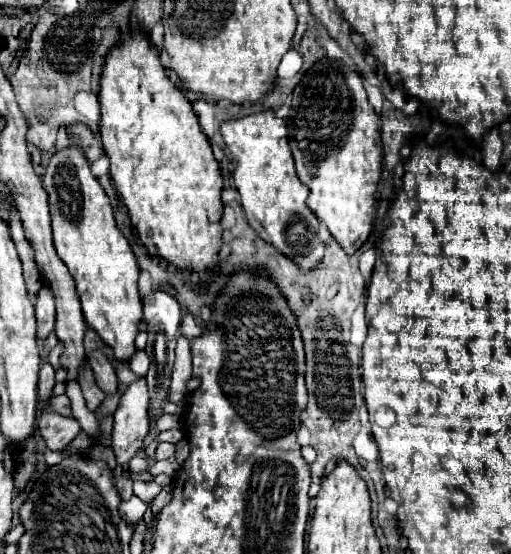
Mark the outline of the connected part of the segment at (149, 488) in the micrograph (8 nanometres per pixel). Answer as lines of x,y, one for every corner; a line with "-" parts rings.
131,477
131,483
133,483
133,493
141,497
145,503
151,503
155,495
161,491
161,487
155,481
141,481
141,479

